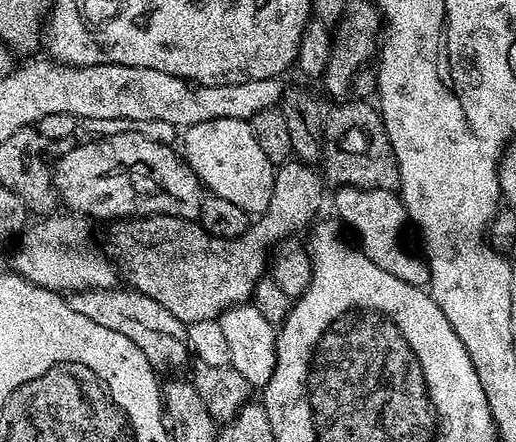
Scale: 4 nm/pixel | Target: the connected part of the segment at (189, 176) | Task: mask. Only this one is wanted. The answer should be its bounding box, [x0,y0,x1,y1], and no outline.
[53,130,203,222]

